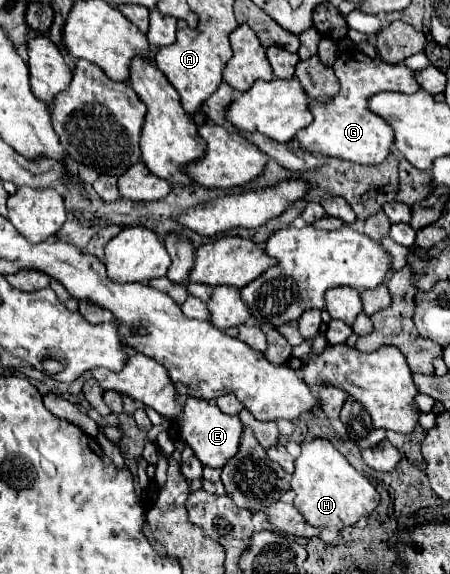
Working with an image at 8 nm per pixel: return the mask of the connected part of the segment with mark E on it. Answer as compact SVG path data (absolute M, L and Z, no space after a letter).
M187 398L181 414L181 440L195 452L199 462L209 468L223 468L231 456L235 456L239 448L239 436L243 432L243 424L237 416L223 414L215 402L199 400L199 398Z

